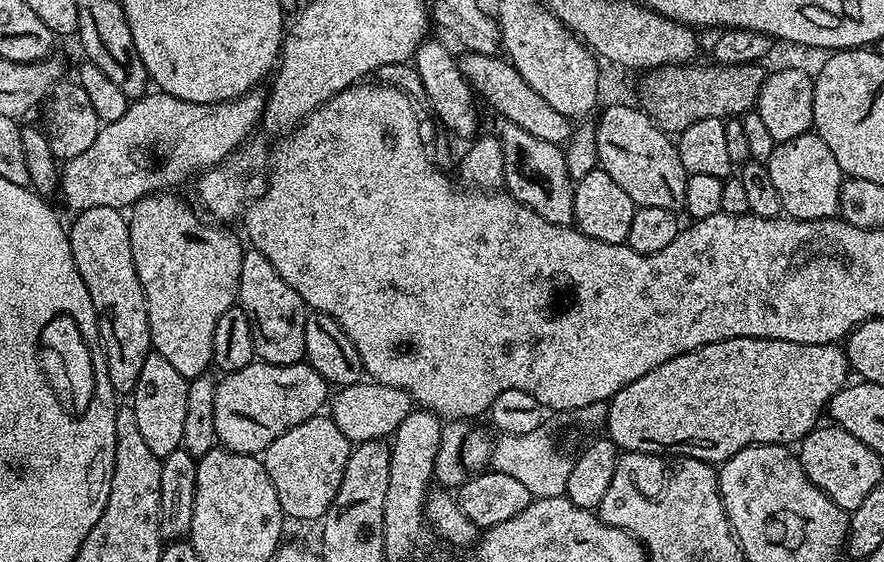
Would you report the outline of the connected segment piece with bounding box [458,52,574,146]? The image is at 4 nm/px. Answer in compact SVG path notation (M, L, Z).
M464 52L461 57L458 60L460 72L468 81L469 88L501 116L499 118L501 121L522 126L522 130L526 130L526 134L534 134L534 138L542 138L551 144L567 145L568 139L572 137L573 121L567 116L558 114L558 110L554 110L554 106L550 106L546 98L541 98L527 85L522 74L514 70L514 66L507 58L501 58L499 55L487 56L477 52Z

